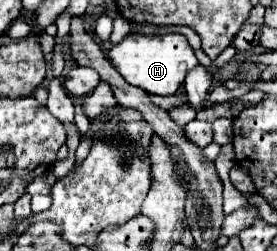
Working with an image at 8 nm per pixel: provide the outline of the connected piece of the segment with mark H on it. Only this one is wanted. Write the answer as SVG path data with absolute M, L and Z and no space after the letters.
M169 33L163 37L125 37L119 45L109 47L109 59L125 81L145 89L151 95L175 95L185 81L185 73L199 65L185 35Z

